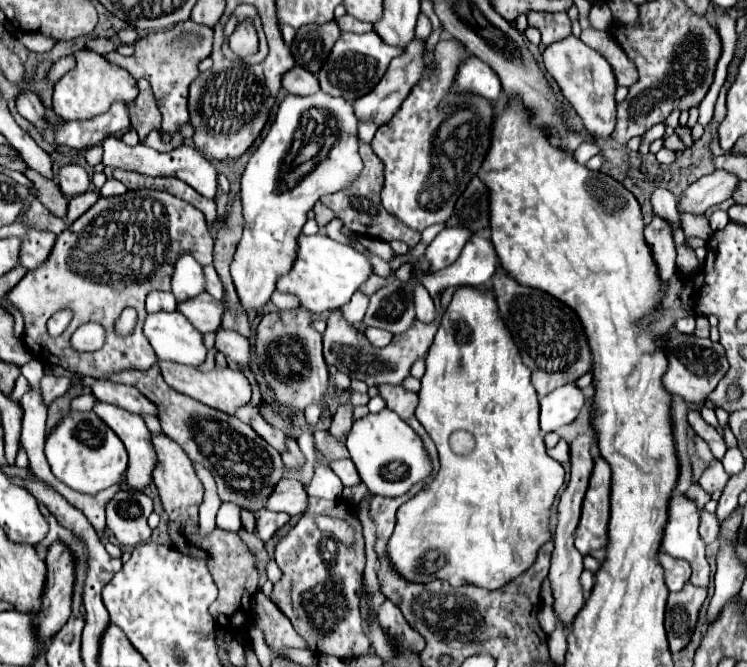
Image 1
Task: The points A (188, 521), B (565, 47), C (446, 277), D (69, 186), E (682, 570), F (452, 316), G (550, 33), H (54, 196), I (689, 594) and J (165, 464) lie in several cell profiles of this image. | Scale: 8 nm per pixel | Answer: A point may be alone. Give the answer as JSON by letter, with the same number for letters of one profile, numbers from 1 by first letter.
{"A":1,"B":2,"C":3,"D":4,"E":5,"F":6,"G":7,"H":8,"I":9,"J":1}

